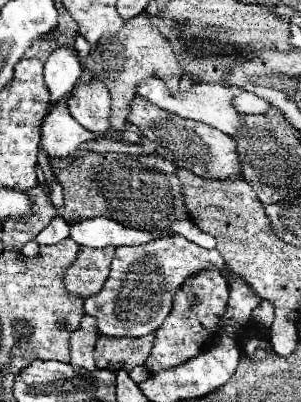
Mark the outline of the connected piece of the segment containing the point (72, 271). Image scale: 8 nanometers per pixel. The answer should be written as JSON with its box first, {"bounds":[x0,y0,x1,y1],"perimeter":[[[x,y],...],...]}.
{"bounds":[63,245,115,299],"perimeter":[[[109,245],[103,249],[79,247],[77,259],[71,263],[71,267],[67,267],[63,275],[67,291],[81,299],[93,297],[109,277],[113,251],[115,249],[111,249]]]}

